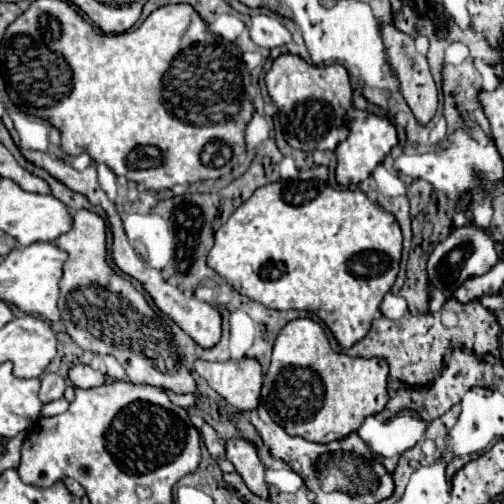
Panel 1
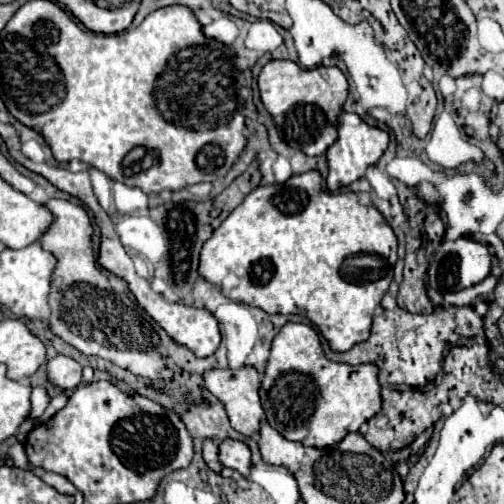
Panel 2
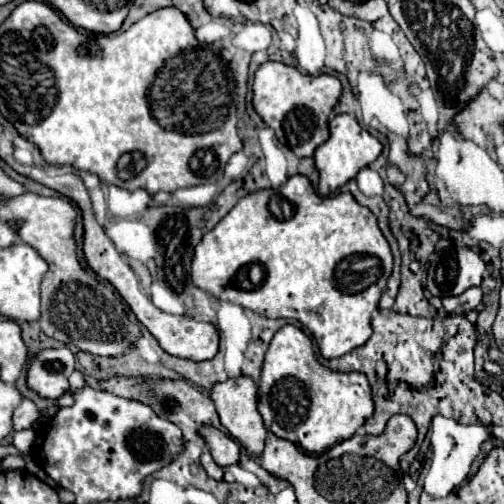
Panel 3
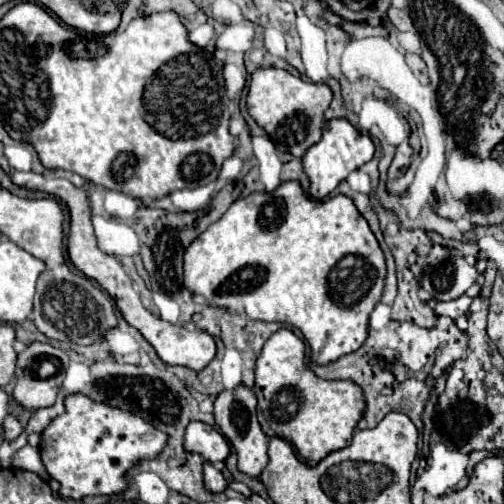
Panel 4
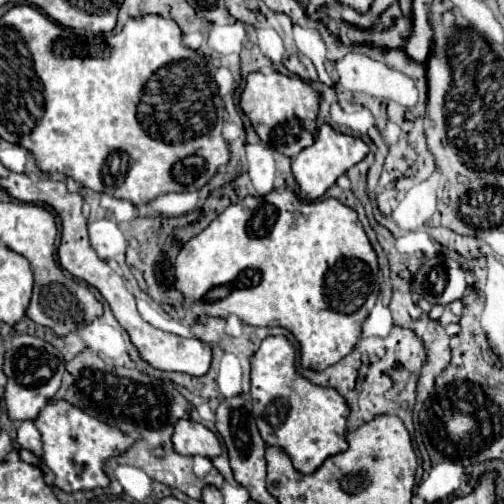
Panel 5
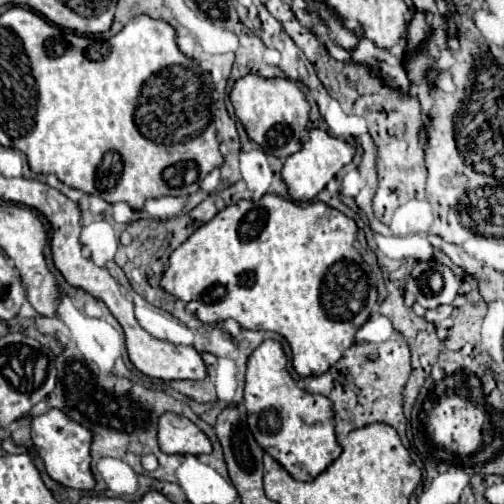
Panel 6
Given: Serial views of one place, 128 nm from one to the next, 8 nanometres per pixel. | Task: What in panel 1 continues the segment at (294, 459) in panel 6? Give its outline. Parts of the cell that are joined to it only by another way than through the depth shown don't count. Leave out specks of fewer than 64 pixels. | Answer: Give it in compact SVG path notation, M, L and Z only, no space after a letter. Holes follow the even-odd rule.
M312 318L288 322L276 338L272 364L264 374L262 406L290 436L328 444L342 440L364 418L384 410L388 402L388 362L384 358L358 358L334 352L324 328Z

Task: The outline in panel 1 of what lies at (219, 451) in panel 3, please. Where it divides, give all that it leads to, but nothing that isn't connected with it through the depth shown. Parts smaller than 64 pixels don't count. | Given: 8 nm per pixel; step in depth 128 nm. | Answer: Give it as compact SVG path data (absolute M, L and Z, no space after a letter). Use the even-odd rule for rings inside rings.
M232 438L226 442L226 458L234 464L236 472L244 478L246 486L260 498L270 496L268 484L264 480L266 466L260 462L256 446L252 442L246 442L242 438Z

